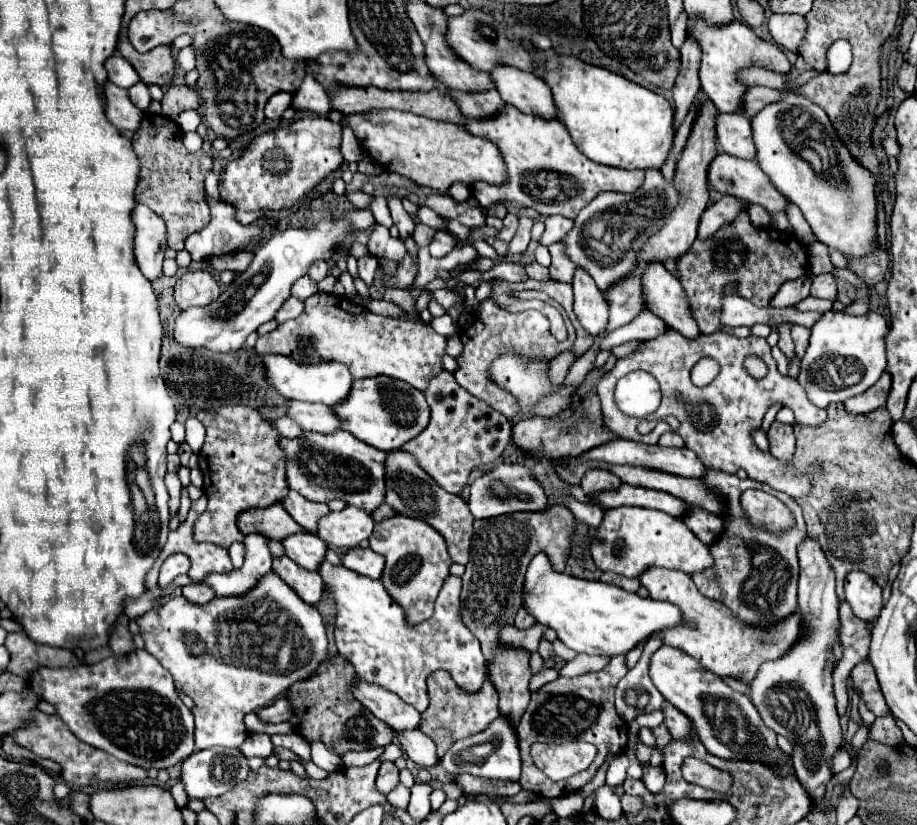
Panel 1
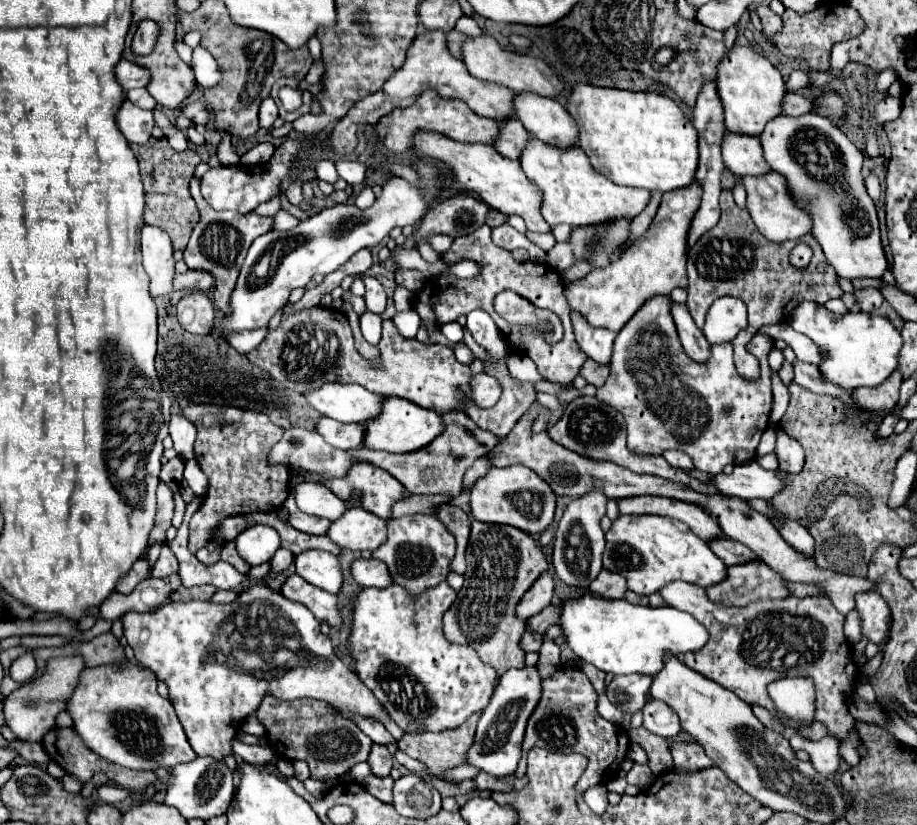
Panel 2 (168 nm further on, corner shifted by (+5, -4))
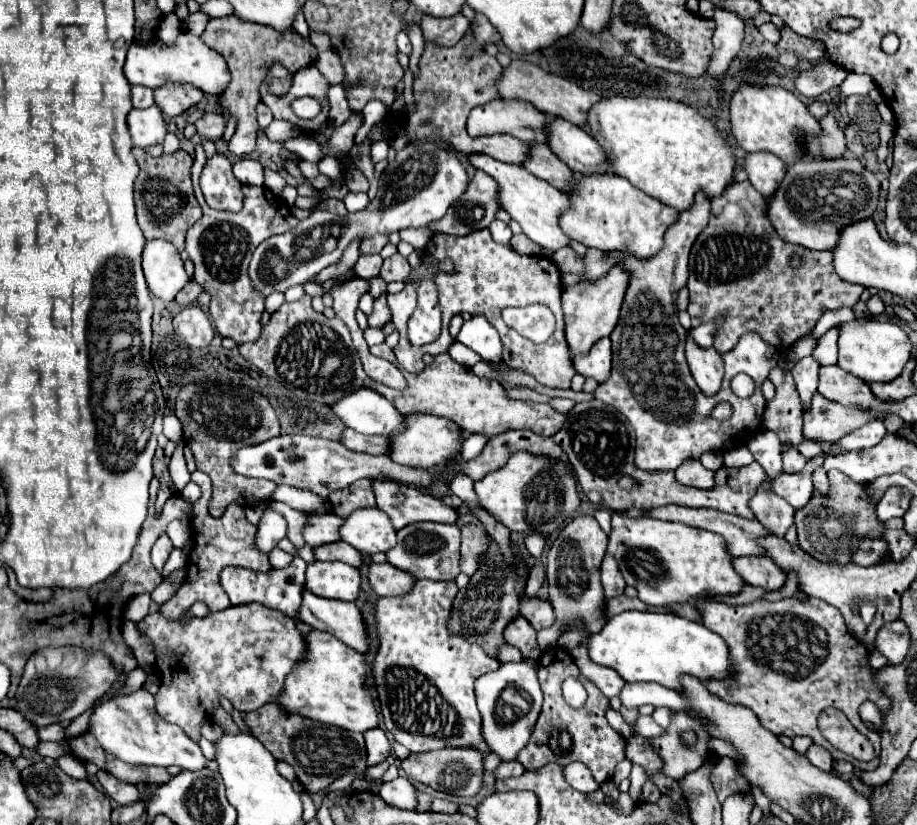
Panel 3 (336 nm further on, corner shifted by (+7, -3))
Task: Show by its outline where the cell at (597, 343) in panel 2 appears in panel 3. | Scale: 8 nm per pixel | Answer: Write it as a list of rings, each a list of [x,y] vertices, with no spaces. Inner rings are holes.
[[[602,338],[588,354],[574,358],[574,368],[584,378],[594,378],[598,384],[602,384],[610,376],[610,362],[612,362],[610,338]]]

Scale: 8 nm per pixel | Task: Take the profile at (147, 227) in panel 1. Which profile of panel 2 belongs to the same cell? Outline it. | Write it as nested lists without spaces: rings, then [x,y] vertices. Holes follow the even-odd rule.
[[[142,227],[142,265],[150,277],[150,295],[160,297],[172,293],[174,257],[172,241],[160,227]]]

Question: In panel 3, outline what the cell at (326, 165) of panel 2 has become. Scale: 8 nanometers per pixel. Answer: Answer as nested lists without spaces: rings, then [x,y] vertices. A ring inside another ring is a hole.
[[[294,136],[294,138],[288,138],[284,142],[284,148],[298,154],[302,160],[308,160],[308,162],[314,162],[318,164],[320,162],[320,146],[318,142],[312,138],[312,136]]]

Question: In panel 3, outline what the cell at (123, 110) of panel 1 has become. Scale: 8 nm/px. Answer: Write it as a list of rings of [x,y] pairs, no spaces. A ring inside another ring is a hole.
[[[154,104],[146,110],[132,110],[128,114],[128,128],[134,146],[148,148],[154,144],[162,144],[166,136],[166,122],[162,118],[160,108]]]

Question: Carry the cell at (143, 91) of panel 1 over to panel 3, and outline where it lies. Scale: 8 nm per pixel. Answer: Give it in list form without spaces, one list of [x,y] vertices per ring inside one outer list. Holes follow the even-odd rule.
[[[132,86],[132,104],[134,108],[150,108],[154,104],[152,90],[144,86]]]

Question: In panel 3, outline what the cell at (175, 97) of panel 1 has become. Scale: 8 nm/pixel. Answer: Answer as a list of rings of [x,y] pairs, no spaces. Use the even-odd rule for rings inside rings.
[[[204,114],[198,122],[196,122],[198,134],[206,140],[218,140],[224,136],[224,128],[226,128],[226,120],[220,114]]]

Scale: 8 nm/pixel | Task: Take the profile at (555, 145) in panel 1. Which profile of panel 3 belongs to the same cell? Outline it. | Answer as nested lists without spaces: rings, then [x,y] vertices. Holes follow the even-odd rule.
[[[576,174],[576,178],[574,192],[568,192],[570,208],[560,216],[560,228],[564,234],[586,248],[620,252],[638,260],[648,260],[660,252],[664,246],[664,232],[676,222],[678,210],[650,198],[616,174]]]

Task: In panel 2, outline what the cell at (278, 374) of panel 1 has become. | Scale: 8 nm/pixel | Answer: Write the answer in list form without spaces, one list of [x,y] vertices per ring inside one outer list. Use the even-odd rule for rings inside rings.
[[[326,381],[314,391],[306,391],[304,399],[322,415],[344,421],[364,423],[380,413],[382,397],[354,383]]]

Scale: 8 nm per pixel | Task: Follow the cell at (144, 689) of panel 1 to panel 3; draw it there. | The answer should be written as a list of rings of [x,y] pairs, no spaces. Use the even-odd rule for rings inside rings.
[[[140,688],[138,692],[116,696],[112,700],[104,700],[94,706],[90,716],[90,732],[100,740],[102,748],[112,756],[128,764],[144,764],[144,766],[180,766],[182,770],[200,770],[206,766],[206,758],[200,746],[180,728],[160,720],[154,708],[154,696]]]

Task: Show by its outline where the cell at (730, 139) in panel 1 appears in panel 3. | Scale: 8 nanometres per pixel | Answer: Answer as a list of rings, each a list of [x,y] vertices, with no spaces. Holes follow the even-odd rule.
[[[754,152],[748,154],[744,168],[748,172],[748,178],[752,186],[766,198],[772,198],[776,190],[780,188],[784,176],[786,176],[786,166],[782,160],[778,160],[770,152]]]

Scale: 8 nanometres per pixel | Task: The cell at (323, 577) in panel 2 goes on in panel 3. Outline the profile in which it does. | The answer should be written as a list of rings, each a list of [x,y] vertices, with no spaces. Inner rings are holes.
[[[314,562],[306,570],[306,590],[320,598],[354,602],[360,594],[362,578],[358,568],[344,562]]]

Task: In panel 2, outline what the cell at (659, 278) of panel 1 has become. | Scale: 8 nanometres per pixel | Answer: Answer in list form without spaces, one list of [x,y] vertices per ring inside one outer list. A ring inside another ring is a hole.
[[[670,301],[670,303],[672,303],[670,305],[672,319],[676,323],[676,329],[678,329],[678,335],[680,335],[686,355],[698,363],[704,363],[710,357],[710,343],[706,341],[702,331],[696,327],[686,305],[680,305],[676,301]]]

